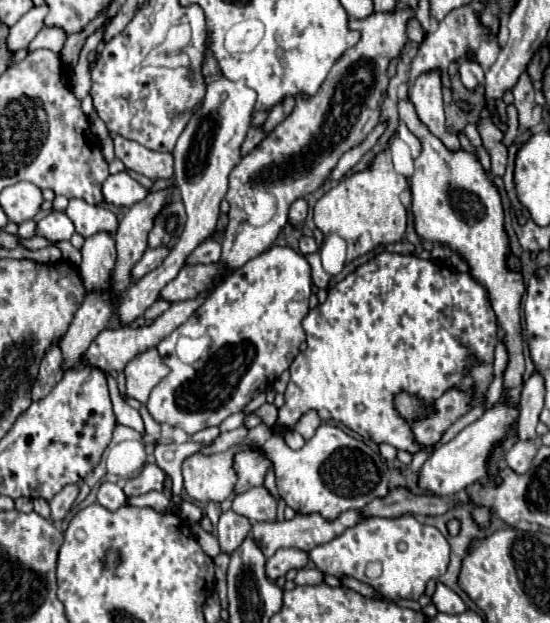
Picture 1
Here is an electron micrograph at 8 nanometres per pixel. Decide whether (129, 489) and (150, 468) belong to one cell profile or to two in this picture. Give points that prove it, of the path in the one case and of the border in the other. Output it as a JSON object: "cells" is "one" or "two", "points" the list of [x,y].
{"cells":"one","points":[[136,482]]}

